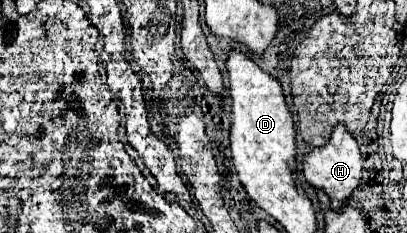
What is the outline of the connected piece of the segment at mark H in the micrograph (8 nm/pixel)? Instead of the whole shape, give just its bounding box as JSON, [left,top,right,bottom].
[303,125,363,211]

